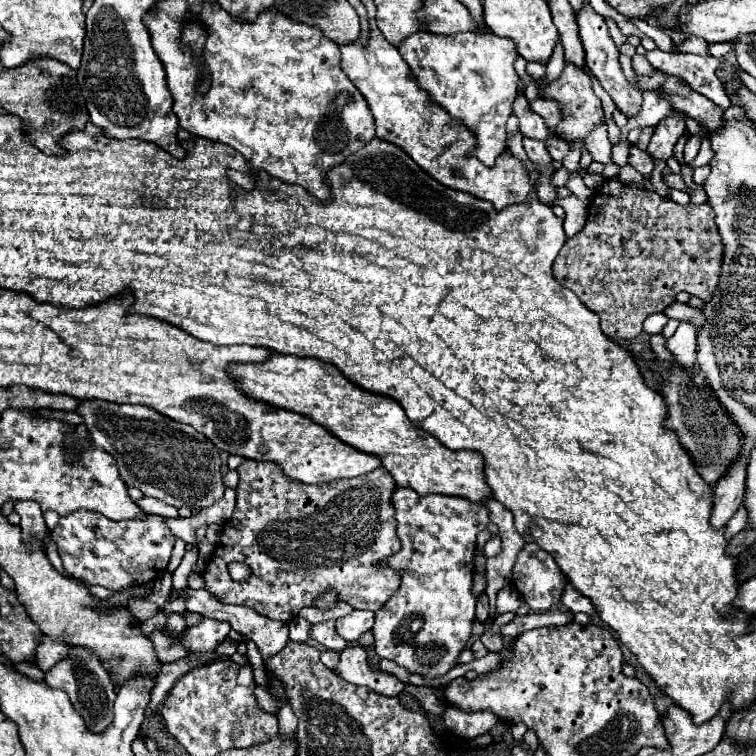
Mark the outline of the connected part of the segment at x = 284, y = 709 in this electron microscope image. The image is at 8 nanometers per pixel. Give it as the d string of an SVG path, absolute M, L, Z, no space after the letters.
M279 700L279 704L281 704L279 714L277 714L277 718L279 718L279 732L281 734L293 734L297 730L297 716L293 714L293 710L283 700Z

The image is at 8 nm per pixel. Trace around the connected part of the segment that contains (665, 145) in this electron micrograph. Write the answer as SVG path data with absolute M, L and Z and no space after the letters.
M673 112L671 116L663 118L657 128L655 134L649 142L647 152L653 158L659 160L667 160L673 156L673 146L677 144L677 140L685 134L685 114L683 112Z

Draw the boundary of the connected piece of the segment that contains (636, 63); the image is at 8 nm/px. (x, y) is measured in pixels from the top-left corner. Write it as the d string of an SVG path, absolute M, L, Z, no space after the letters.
M635 54L632 57L632 66L637 74L644 76L649 76L649 74L656 72L644 55Z

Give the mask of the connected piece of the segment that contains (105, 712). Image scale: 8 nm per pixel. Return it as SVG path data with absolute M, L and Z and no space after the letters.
M69 646L67 658L57 662L47 674L45 682L53 688L61 688L69 694L73 708L83 716L87 728L91 732L103 732L113 722L113 702L115 702L115 686L109 680L107 670L101 666L101 660L87 648Z

